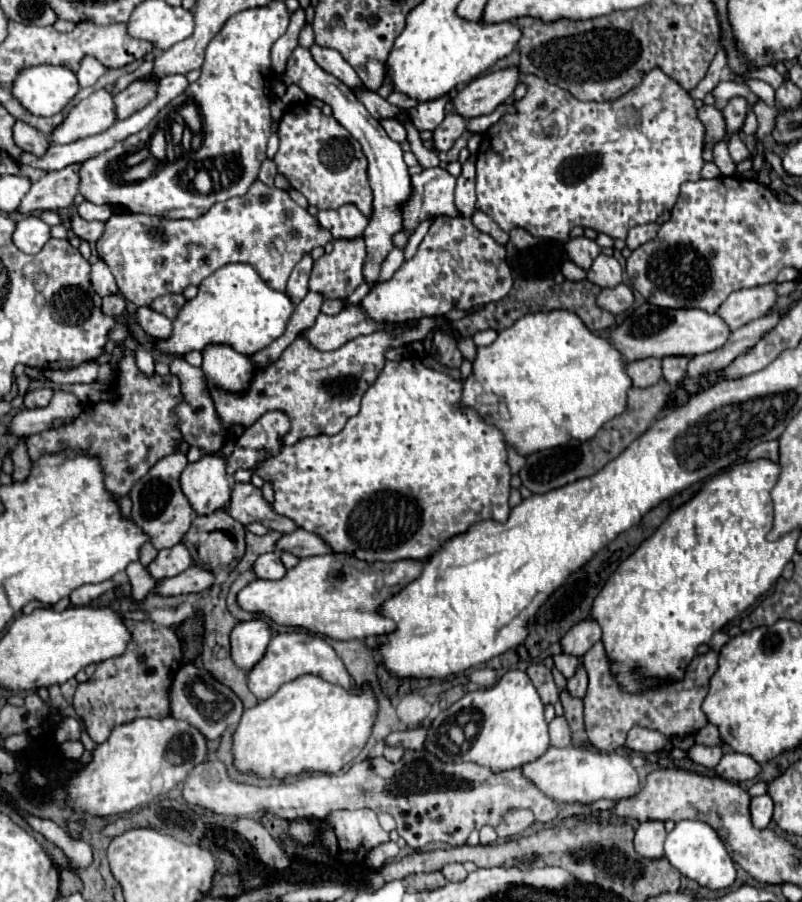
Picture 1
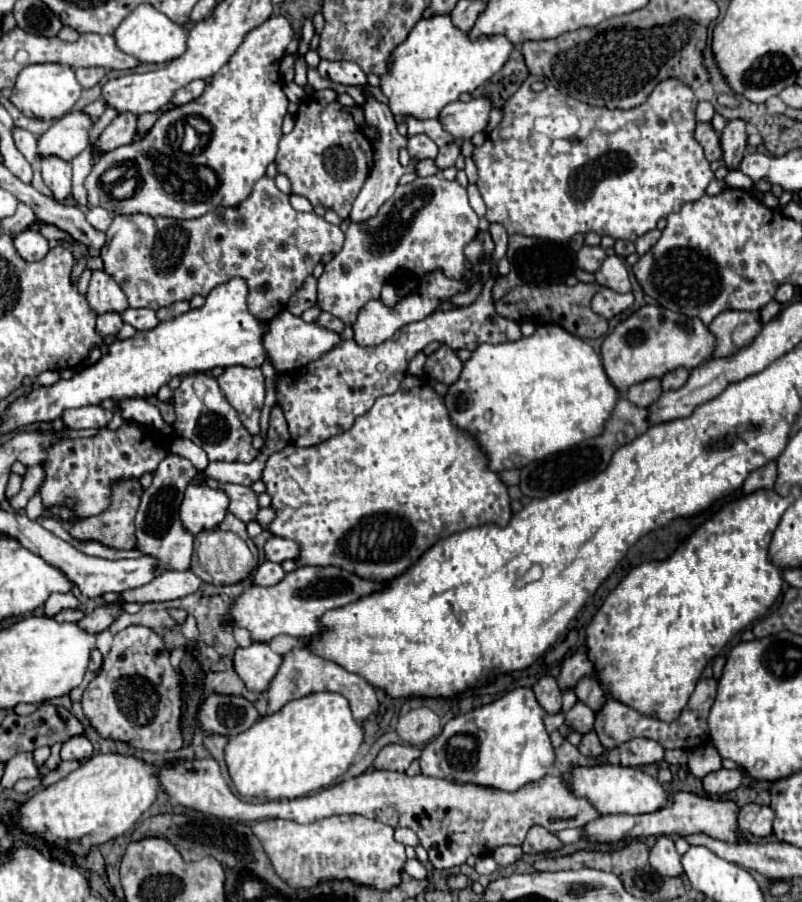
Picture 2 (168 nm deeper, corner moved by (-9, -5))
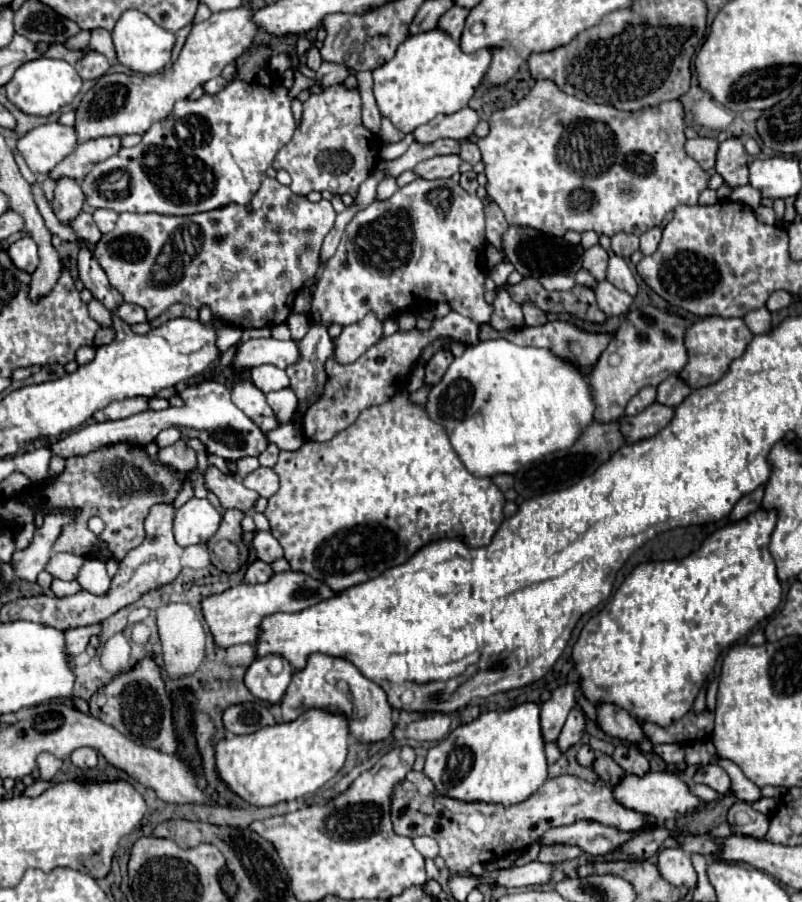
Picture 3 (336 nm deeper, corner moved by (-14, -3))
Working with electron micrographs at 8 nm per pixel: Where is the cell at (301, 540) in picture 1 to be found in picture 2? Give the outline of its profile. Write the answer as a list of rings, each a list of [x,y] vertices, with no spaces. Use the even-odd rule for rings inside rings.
[[[271,537],[265,543],[265,557],[273,563],[283,563],[285,559],[297,559],[299,557],[299,543],[283,537]]]

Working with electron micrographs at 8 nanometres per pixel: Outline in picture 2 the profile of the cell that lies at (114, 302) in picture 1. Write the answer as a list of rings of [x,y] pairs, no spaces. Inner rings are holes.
[[[107,311],[97,317],[97,331],[103,337],[115,335],[121,327],[123,327],[123,319],[121,319],[121,313],[117,313],[117,311]]]

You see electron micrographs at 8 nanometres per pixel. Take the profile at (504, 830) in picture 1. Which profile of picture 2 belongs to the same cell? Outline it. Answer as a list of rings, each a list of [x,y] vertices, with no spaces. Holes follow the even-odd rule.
[[[533,825],[521,845],[523,853],[541,853],[541,851],[553,851],[559,849],[563,843],[557,839],[557,835],[549,833],[541,825]]]

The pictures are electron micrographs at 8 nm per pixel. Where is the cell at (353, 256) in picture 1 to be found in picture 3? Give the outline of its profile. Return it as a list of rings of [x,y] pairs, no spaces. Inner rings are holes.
[[[414,179],[410,185],[400,187],[390,199],[386,201],[376,201],[372,203],[372,207],[366,207],[364,211],[356,213],[356,219],[352,219],[352,223],[348,223],[342,241],[334,253],[334,257],[326,263],[326,269],[316,285],[316,291],[312,295],[312,307],[310,307],[310,319],[314,323],[338,323],[342,327],[358,323],[366,313],[374,313],[380,321],[386,319],[394,319],[392,315],[398,311],[416,311],[416,307],[422,305],[438,305],[438,303],[448,303],[452,307],[452,311],[472,319],[474,323],[488,323],[488,319],[492,317],[492,305],[486,303],[484,299],[484,281],[486,281],[486,235],[484,235],[484,209],[482,209],[482,201],[476,195],[468,195],[458,183],[454,183],[452,179],[434,179],[434,181],[426,181],[426,179]]]

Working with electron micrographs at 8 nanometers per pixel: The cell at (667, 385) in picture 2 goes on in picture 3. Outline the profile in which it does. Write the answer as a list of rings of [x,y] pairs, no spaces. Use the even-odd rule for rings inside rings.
[[[670,375],[668,379],[664,379],[658,385],[658,397],[656,397],[656,401],[660,405],[666,405],[666,407],[678,407],[690,395],[690,391],[692,389],[678,375]]]

